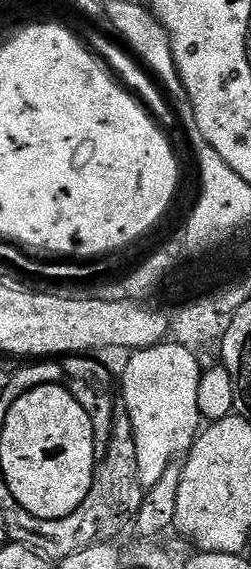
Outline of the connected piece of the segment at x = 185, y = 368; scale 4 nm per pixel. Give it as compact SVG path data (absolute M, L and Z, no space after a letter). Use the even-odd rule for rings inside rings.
M162 343L149 349L138 349L125 365L125 374L119 377L119 393L127 407L131 427L135 431L135 451L139 451L139 479L141 484L150 487L158 483L173 460L188 454L190 447L199 436L203 418L199 411L199 379L203 365L197 362L198 354L192 349Z

